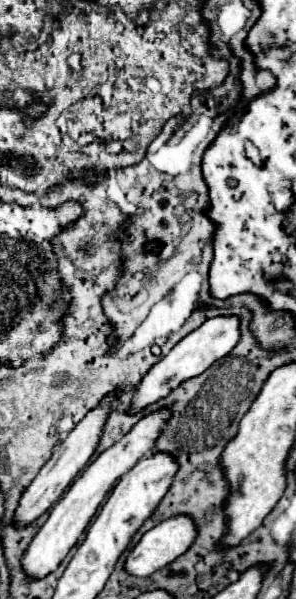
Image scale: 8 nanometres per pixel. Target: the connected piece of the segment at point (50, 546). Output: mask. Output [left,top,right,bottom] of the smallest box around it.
[21,409,169,581]

